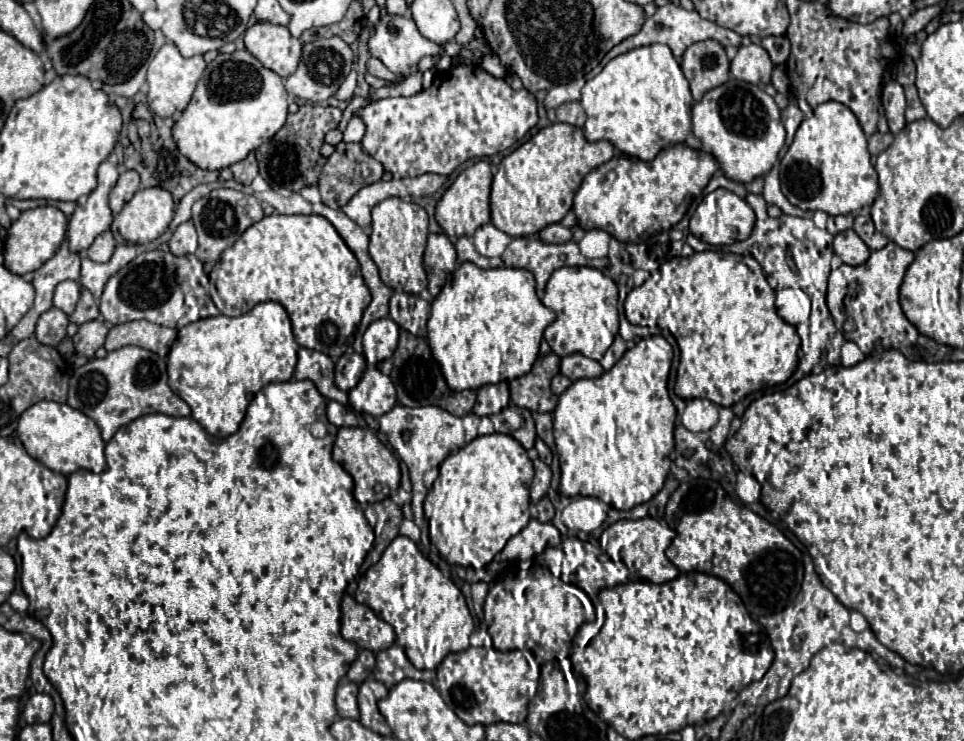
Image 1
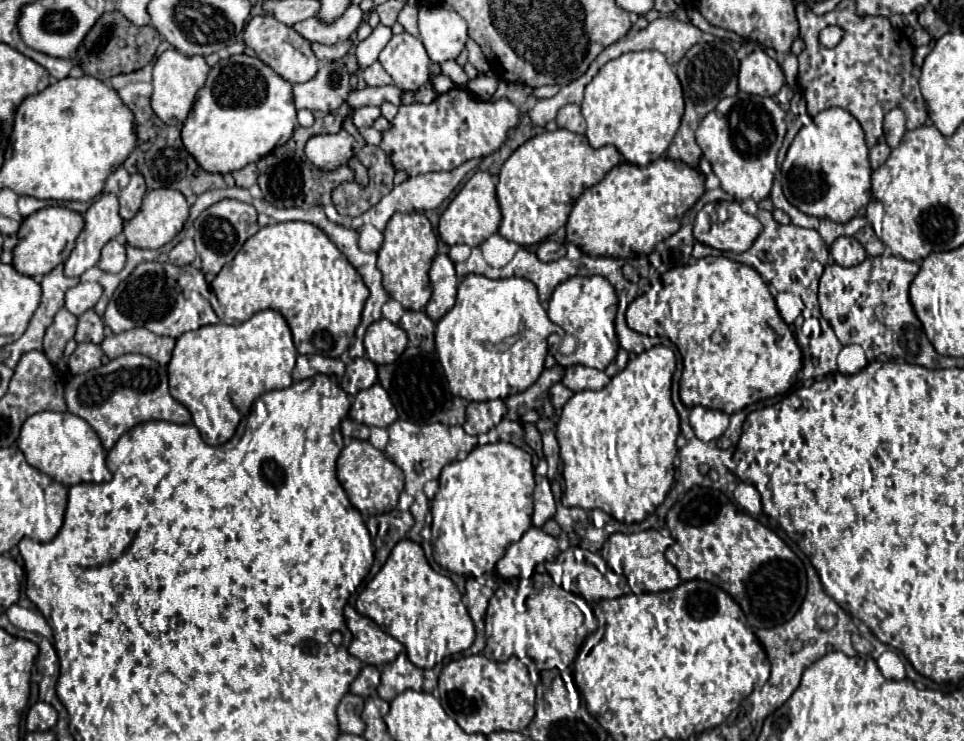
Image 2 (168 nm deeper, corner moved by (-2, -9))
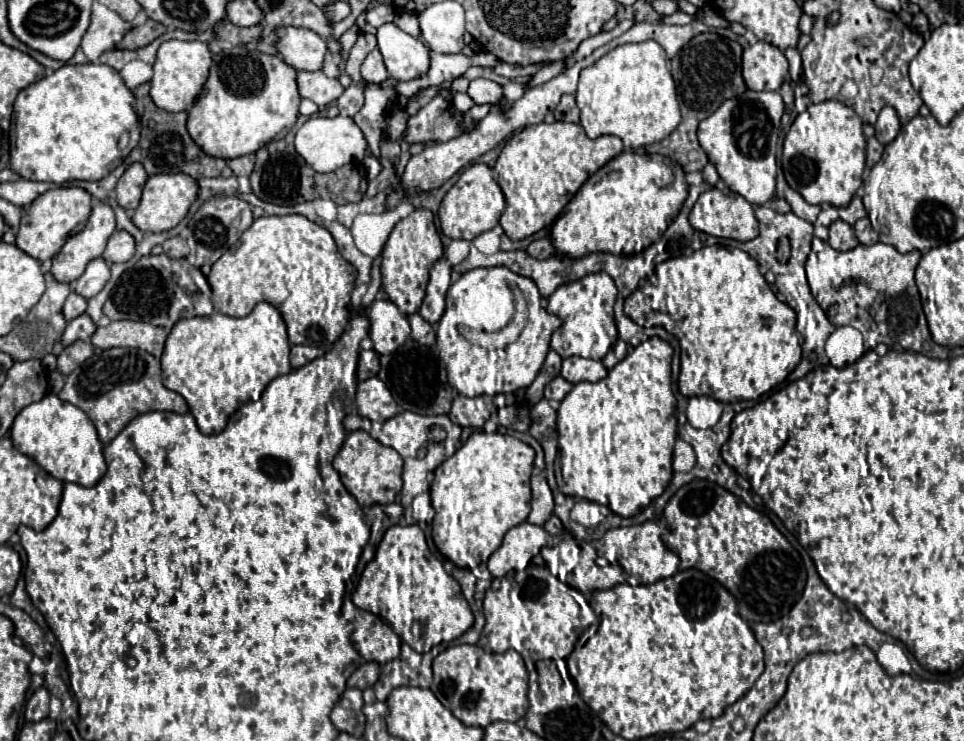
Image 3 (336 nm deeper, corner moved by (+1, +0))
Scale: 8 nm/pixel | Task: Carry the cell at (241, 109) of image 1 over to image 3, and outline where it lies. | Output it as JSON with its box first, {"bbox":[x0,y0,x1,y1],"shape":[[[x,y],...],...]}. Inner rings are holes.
{"bbox":[189,46,301,160],"shape":[[[245,46],[223,50],[213,56],[205,90],[189,112],[189,134],[197,146],[223,160],[257,152],[267,142],[287,134],[297,122],[301,96],[295,78],[297,70],[279,56]]]}

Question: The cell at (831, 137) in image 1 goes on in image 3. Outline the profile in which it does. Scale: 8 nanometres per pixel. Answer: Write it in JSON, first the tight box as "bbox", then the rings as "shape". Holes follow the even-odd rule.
{"bbox":[781,100,865,206],"shape":[[[837,100],[811,104],[811,110],[807,108],[807,112],[799,114],[785,136],[781,160],[785,178],[809,204],[847,206],[863,184],[865,147],[863,122],[853,108]]]}

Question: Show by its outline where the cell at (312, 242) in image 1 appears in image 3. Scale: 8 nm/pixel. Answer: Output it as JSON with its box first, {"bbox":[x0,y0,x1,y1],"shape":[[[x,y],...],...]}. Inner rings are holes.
{"bbox":[207,216,357,350],"shape":[[[261,216],[249,230],[243,232],[235,252],[225,252],[211,268],[207,281],[212,290],[213,306],[217,312],[227,316],[247,316],[255,304],[269,302],[273,304],[285,324],[291,344],[305,344],[313,348],[329,350],[333,342],[341,336],[349,322],[349,302],[351,290],[355,288],[357,270],[349,264],[337,250],[333,236],[319,224],[307,220],[305,216]]]}

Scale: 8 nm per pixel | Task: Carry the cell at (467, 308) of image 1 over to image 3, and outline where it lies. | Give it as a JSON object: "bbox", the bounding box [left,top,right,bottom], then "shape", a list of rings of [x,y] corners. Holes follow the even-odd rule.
{"bbox":[437,268,561,398],"shape":[[[475,268],[475,270],[461,274],[447,290],[447,308],[445,308],[443,318],[437,324],[437,348],[439,348],[441,360],[447,364],[449,384],[459,394],[463,394],[467,398],[475,398],[475,396],[483,396],[483,394],[495,396],[495,394],[501,394],[501,392],[515,392],[519,388],[529,386],[535,380],[535,376],[539,374],[539,370],[545,362],[545,356],[549,352],[551,334],[559,326],[561,326],[561,320],[557,316],[547,314],[547,310],[541,306],[541,294],[539,294],[537,286],[533,284],[533,280],[529,280],[525,276],[517,276],[509,268]],[[511,288],[519,288],[521,292],[525,292],[525,302],[527,302],[525,328],[521,330],[519,338],[513,344],[507,344],[501,350],[483,348],[479,344],[479,332],[497,332],[507,322],[511,322],[511,318],[515,314],[515,294],[513,294]]]}

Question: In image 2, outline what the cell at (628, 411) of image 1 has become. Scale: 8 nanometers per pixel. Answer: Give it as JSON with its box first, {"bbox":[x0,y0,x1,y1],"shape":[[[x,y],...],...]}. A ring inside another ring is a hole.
{"bbox":[556,345,680,523],"shape":[[[656,345],[632,361],[626,369],[612,377],[612,381],[600,391],[578,391],[564,405],[560,413],[556,439],[562,464],[561,503],[568,507],[602,509],[622,523],[640,523],[650,515],[670,491],[674,483],[674,457],[678,453],[676,439],[680,435],[680,419],[670,399],[672,373],[676,369],[676,357],[672,349]]]}

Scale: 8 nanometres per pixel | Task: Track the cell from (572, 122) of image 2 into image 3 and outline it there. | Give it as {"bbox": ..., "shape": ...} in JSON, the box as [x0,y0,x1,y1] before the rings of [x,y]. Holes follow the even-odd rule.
{"bbox":[553,94,579,122],"shape":[[[563,94],[559,106],[553,110],[555,120],[563,120],[563,122],[579,122],[579,108],[575,102],[573,94]]]}

